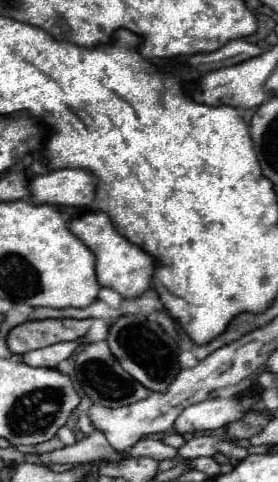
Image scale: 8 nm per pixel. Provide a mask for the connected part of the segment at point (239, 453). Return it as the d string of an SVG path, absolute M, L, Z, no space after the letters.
M200 435L190 441L186 441L182 447L178 447L178 459L196 459L196 457L212 457L214 453L224 453L234 459L244 459L248 455L248 449L238 447L222 437L212 435Z

